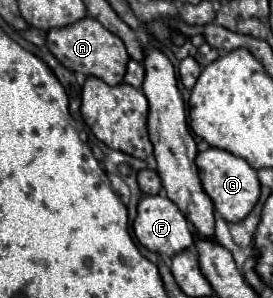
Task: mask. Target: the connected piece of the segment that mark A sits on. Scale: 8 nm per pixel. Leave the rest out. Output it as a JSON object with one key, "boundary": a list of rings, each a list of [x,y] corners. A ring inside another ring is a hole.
{"boundary":[[[90,16],[78,20],[70,26],[64,26],[64,28],[48,30],[46,46],[66,68],[70,68],[74,72],[82,72],[86,76],[96,76],[110,86],[116,86],[122,82],[126,64],[130,58],[124,48],[124,42],[116,34],[108,32],[98,20],[92,20]]]}

